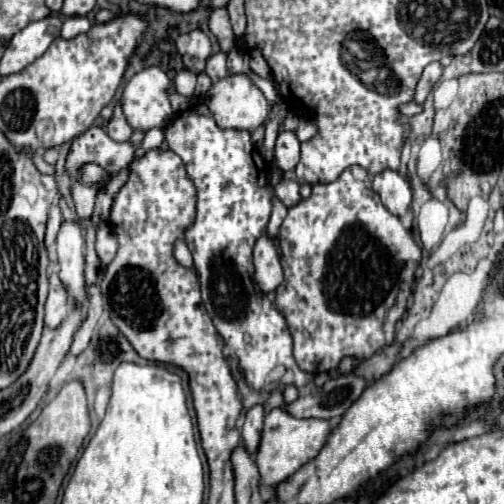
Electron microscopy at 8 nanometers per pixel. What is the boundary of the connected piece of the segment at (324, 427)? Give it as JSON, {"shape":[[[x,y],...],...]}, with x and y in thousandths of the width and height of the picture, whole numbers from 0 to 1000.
{"shape":[[[544,810],[524,833],[516,889],[504,909],[508,925],[516,933],[520,964],[556,960],[556,956],[571,952],[579,940],[587,940],[595,933],[595,925],[603,925],[607,917],[627,909],[635,889],[643,889],[655,857],[659,857],[659,845],[651,833],[583,829],[575,817],[567,817],[560,810]]]}

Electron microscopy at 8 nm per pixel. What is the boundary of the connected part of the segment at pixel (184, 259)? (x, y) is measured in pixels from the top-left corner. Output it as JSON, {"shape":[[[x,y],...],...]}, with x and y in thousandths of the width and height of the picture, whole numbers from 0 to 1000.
{"shape":[[[349,476],[345,484],[345,508],[357,524],[365,524],[369,532],[381,532],[381,504],[373,496],[373,488],[365,484],[365,476]]]}

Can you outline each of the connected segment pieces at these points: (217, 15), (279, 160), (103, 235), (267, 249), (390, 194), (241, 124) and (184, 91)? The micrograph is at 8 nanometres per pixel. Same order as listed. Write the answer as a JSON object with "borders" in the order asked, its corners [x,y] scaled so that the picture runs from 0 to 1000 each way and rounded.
{"borders":[[[[433,16],[417,28],[417,40],[413,40],[413,60],[433,71],[433,83],[437,83],[437,95],[440,103],[456,103],[468,83],[464,83],[464,63],[460,63],[460,52],[456,52],[456,36],[452,36],[452,24],[448,16]]],[[[552,262],[544,325],[563,341],[579,341],[595,317],[595,282],[583,262]]],[[[214,448],[194,452],[194,476],[190,476],[190,500],[202,516],[206,528],[214,528],[222,520],[222,512],[234,500],[234,476],[226,468],[226,460]]],[[[520,460],[520,468],[508,476],[504,532],[508,532],[508,544],[504,544],[508,560],[528,583],[544,579],[556,567],[556,560],[563,556],[548,476],[536,472],[528,460]]],[[[766,333],[762,341],[754,341],[738,353],[738,373],[754,385],[762,409],[778,425],[802,429],[802,421],[813,413],[817,373],[813,373],[810,353],[798,349],[798,341]]],[[[456,147],[433,163],[425,163],[409,190],[409,210],[417,214],[429,246],[437,254],[472,254],[472,258],[508,258],[520,250],[536,226],[532,198],[512,179],[512,171],[496,159],[492,147]]],[[[357,139],[345,155],[345,171],[349,171],[353,187],[361,187],[369,194],[381,194],[385,175],[389,175],[389,147],[377,143],[377,139]]]]}

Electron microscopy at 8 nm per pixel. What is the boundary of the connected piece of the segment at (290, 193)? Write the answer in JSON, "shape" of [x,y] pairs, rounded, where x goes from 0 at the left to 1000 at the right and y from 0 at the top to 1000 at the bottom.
{"shape":[[[577,357],[573,361],[567,361],[569,365],[563,365],[563,359],[556,361],[552,369],[558,379],[565,379],[565,407],[571,413],[583,413],[587,405],[595,405],[599,401],[599,389],[595,389],[595,365],[587,361],[587,357]]]}

